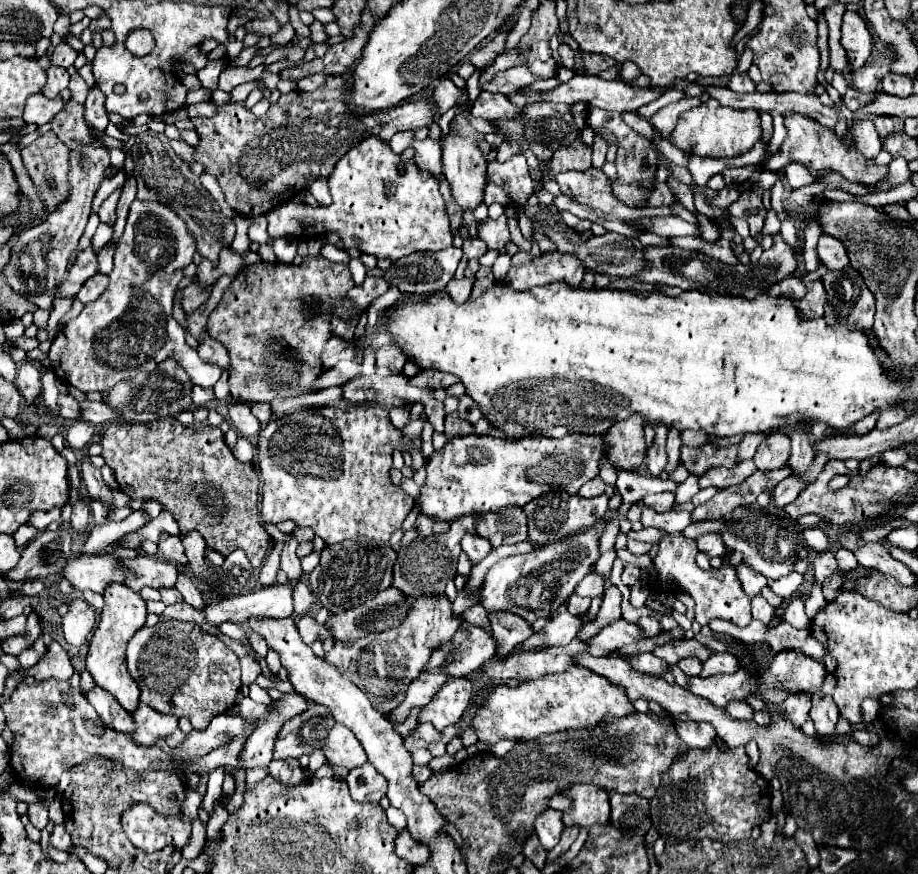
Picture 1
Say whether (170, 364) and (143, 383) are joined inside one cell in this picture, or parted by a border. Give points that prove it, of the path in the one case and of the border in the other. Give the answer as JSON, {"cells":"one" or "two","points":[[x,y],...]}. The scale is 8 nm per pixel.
{"cells":"one","points":[[157,375]]}

